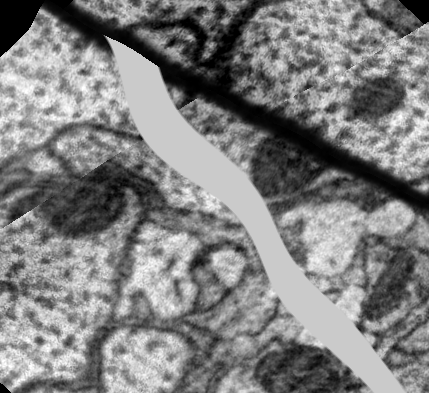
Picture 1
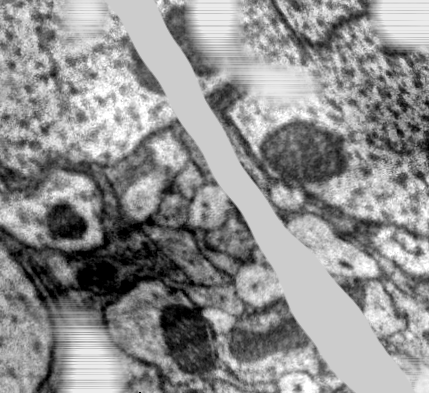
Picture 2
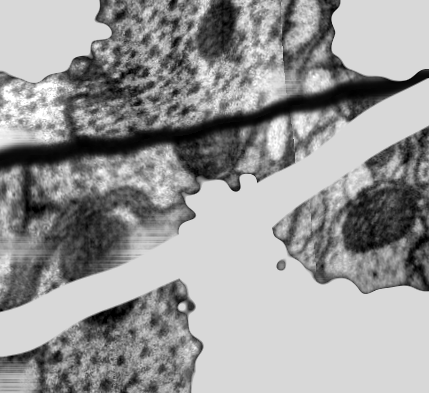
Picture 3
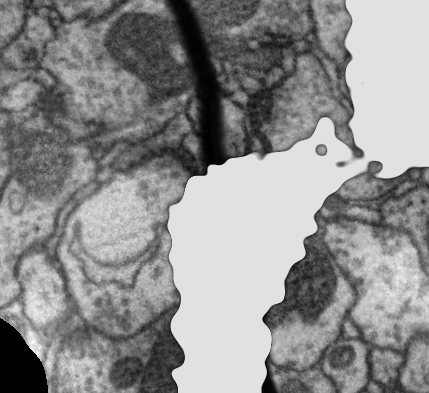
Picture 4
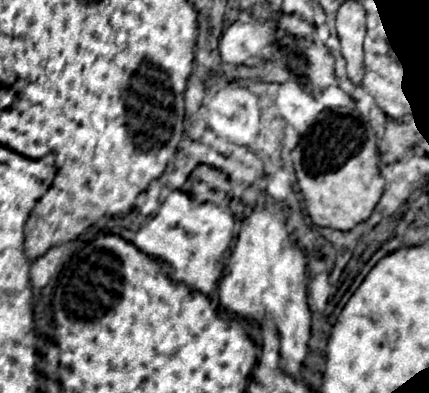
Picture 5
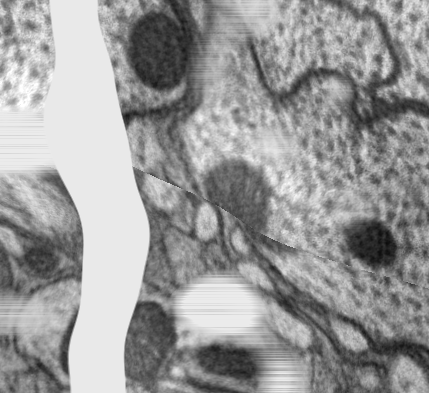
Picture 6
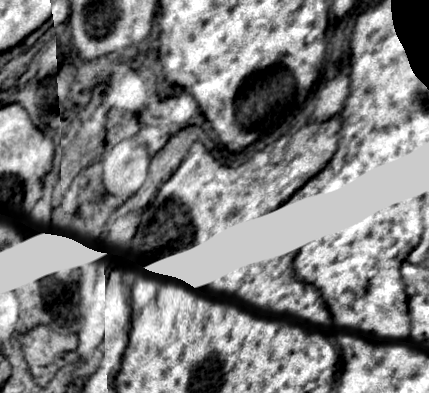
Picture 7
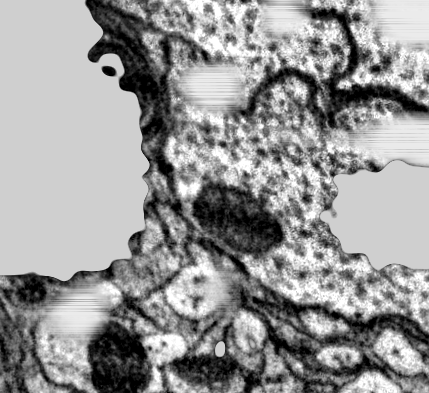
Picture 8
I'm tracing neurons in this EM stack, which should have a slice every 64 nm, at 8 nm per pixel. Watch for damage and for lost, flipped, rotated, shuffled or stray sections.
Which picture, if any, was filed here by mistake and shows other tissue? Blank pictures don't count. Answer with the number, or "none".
4

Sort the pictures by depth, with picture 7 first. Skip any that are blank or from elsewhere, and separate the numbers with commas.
7, 2, 3, 6, 1, 8, 5

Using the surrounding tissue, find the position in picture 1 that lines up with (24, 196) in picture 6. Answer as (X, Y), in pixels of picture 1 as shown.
(134, 371)

